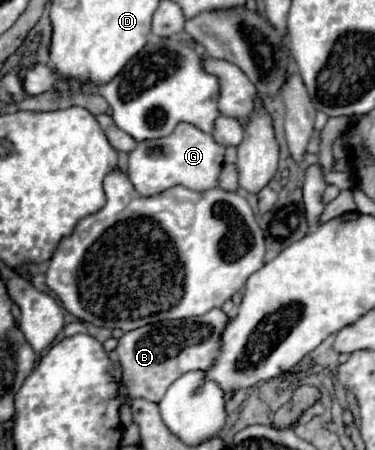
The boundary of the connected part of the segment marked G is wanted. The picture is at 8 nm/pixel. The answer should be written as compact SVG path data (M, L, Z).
M180 124L176 130L158 140L144 140L128 158L128 178L140 196L156 196L172 186L186 186L196 192L212 190L218 186L226 148L220 146L210 134L204 134L192 124Z

